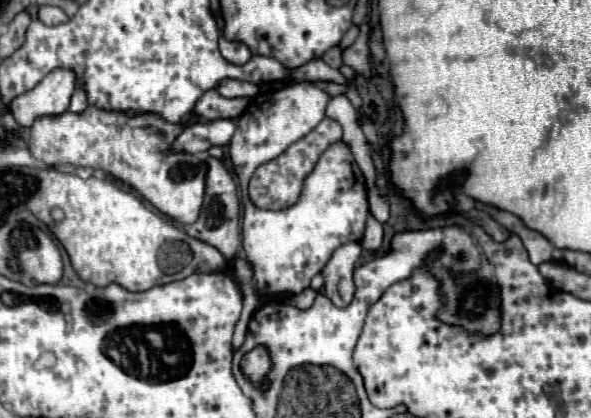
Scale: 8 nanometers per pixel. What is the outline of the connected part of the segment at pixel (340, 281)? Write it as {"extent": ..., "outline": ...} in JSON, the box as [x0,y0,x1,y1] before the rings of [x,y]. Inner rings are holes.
{"extent":[321,243,361,307],"outline":[[[345,243],[331,255],[331,259],[321,271],[325,279],[325,295],[337,307],[347,307],[353,299],[353,293],[355,293],[353,269],[359,255],[361,255],[359,243]]]}

